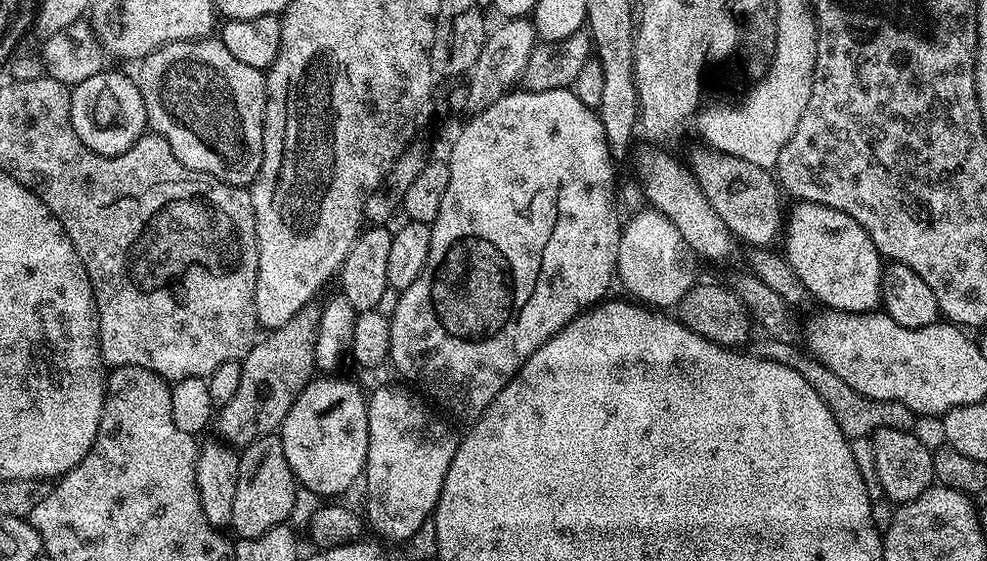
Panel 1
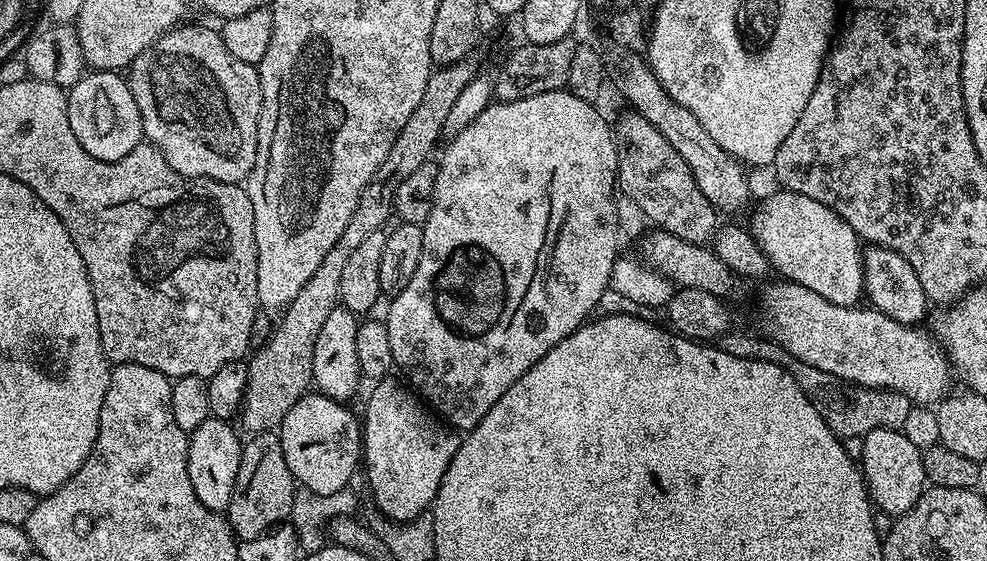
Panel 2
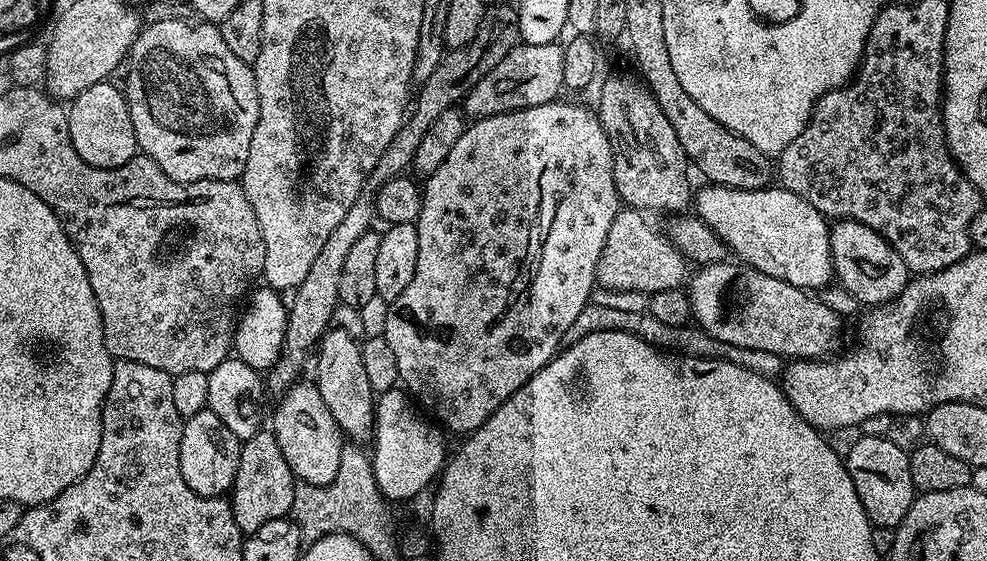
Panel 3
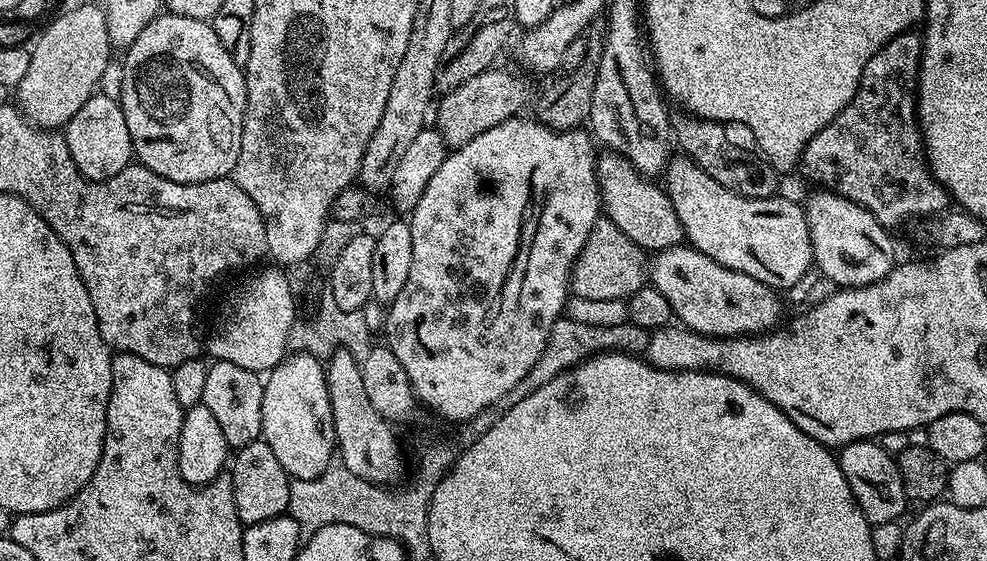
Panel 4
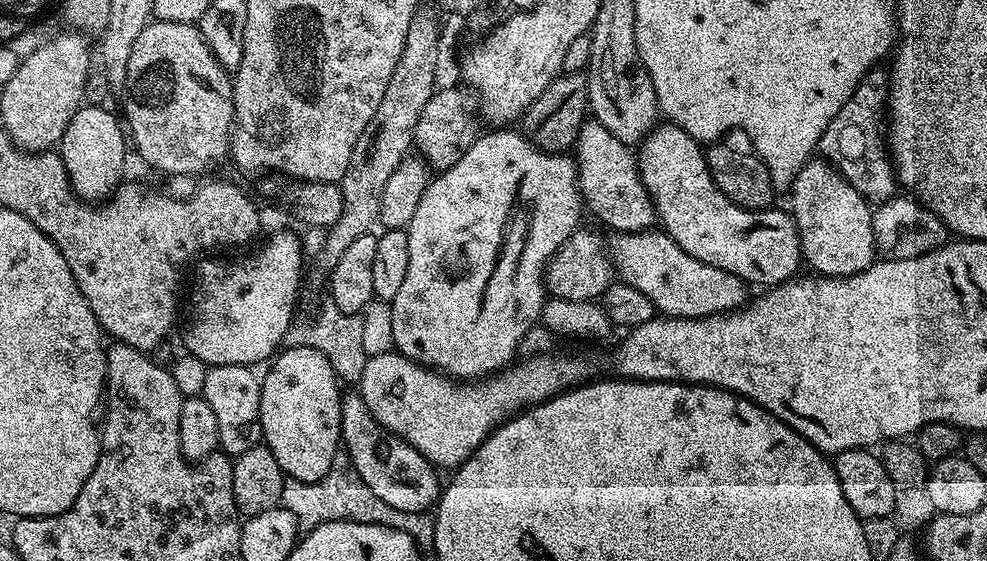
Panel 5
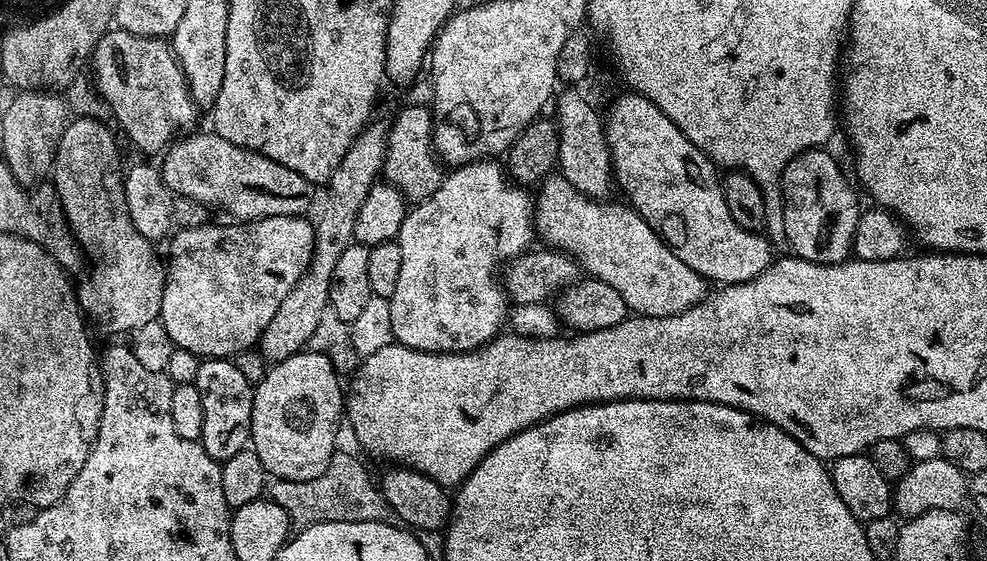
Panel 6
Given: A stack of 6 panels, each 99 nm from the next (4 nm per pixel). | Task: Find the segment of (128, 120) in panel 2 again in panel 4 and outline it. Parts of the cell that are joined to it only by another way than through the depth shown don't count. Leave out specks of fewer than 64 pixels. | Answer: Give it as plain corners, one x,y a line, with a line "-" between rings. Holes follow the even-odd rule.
94,94
90,97
82,106
82,110
78,110
78,114
74,114
74,118
70,118
70,122
62,132
66,146
70,150
70,158
74,160
74,166
78,166
78,170
88,180
114,178
114,174
127,168
134,160
130,130
126,130
126,114
120,108
119,99
112,97
111,100
108,96
100,95

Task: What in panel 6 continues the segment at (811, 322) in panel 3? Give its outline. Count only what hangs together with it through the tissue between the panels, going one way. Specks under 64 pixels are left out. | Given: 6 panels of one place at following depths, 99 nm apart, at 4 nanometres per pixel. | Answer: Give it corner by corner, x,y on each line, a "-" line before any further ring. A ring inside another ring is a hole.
559,174
549,175
538,189
540,193
534,196
534,232
547,247
568,253
591,279
614,286
635,315
673,316
690,310
709,295
709,281
690,270
631,206
604,204
608,202
579,192

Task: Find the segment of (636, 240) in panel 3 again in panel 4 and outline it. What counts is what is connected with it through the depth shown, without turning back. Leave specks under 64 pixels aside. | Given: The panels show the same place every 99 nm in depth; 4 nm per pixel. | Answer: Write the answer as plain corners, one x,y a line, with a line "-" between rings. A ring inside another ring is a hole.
607,218
597,220
586,246
576,253
570,269
570,292
575,299
590,302
627,301
646,284
646,252
640,248
614,222

